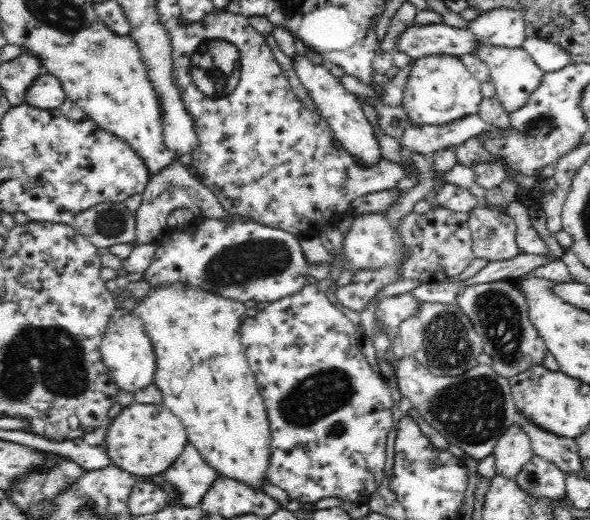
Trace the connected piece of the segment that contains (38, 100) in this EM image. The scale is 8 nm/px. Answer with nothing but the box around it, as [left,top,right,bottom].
[24,72,67,110]

